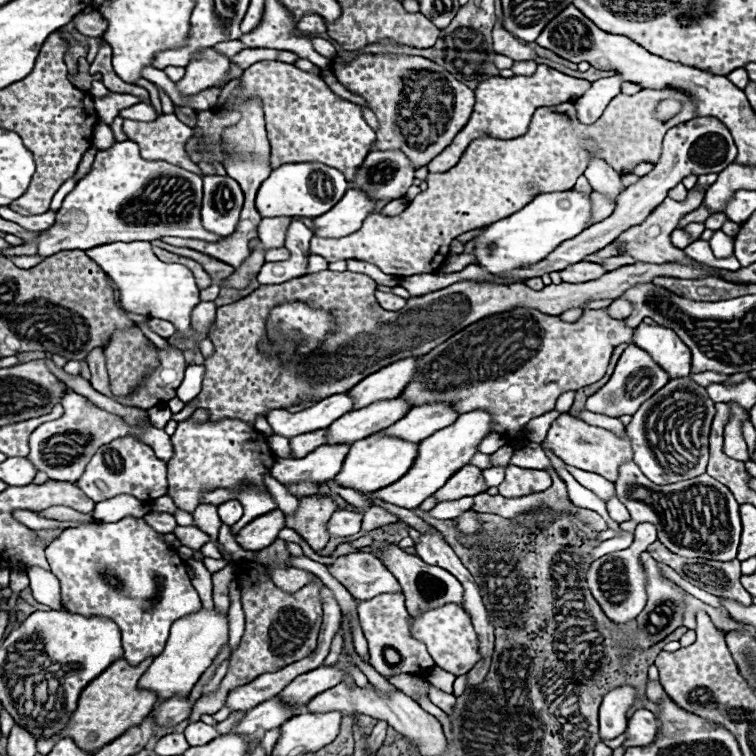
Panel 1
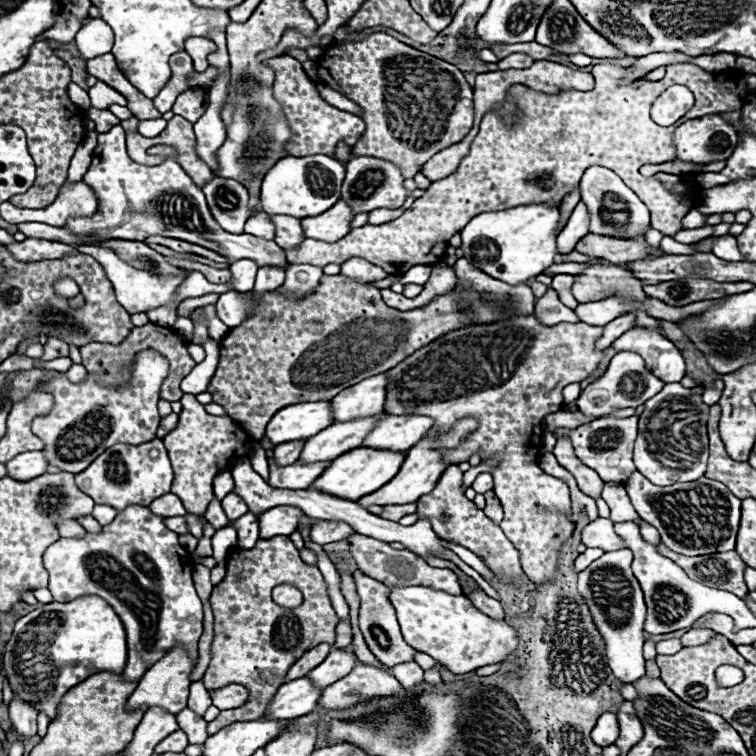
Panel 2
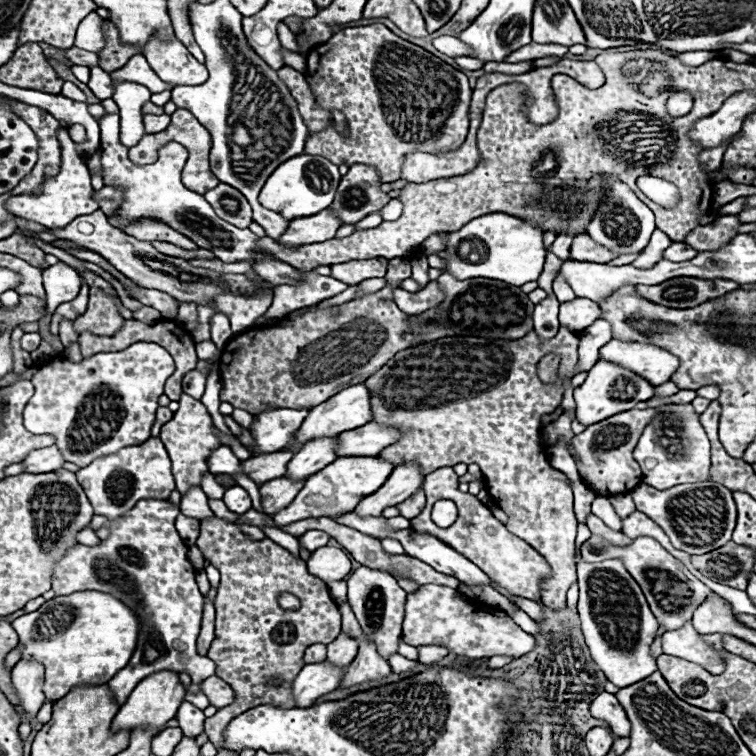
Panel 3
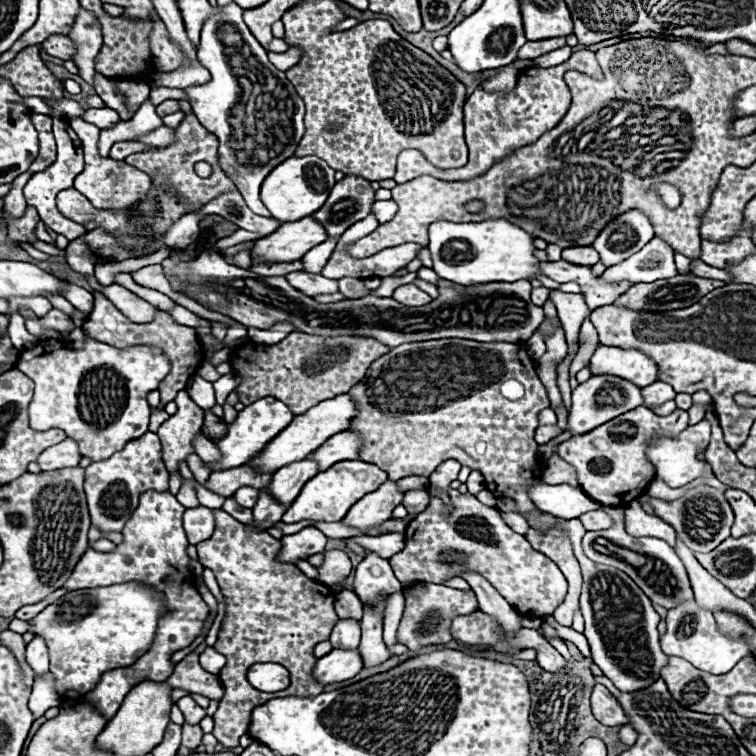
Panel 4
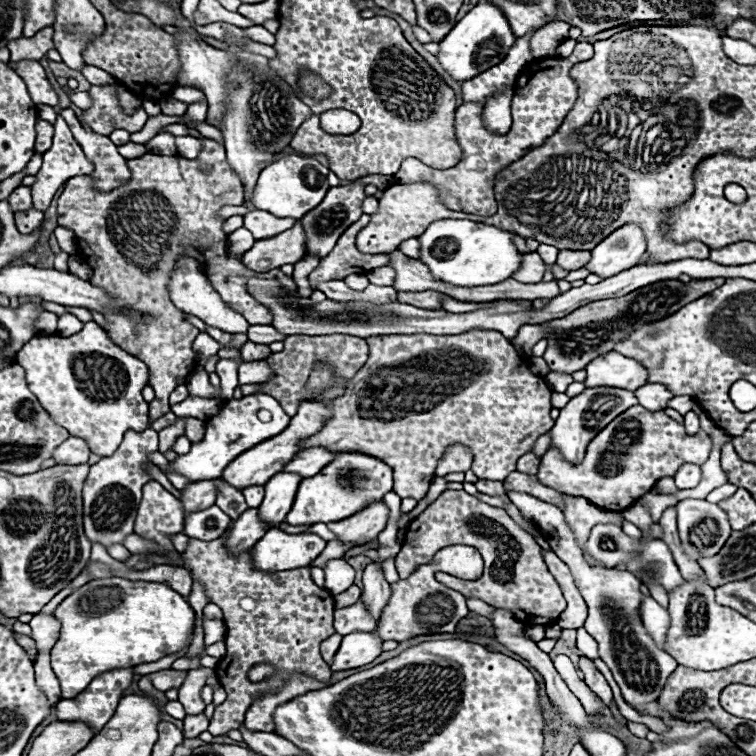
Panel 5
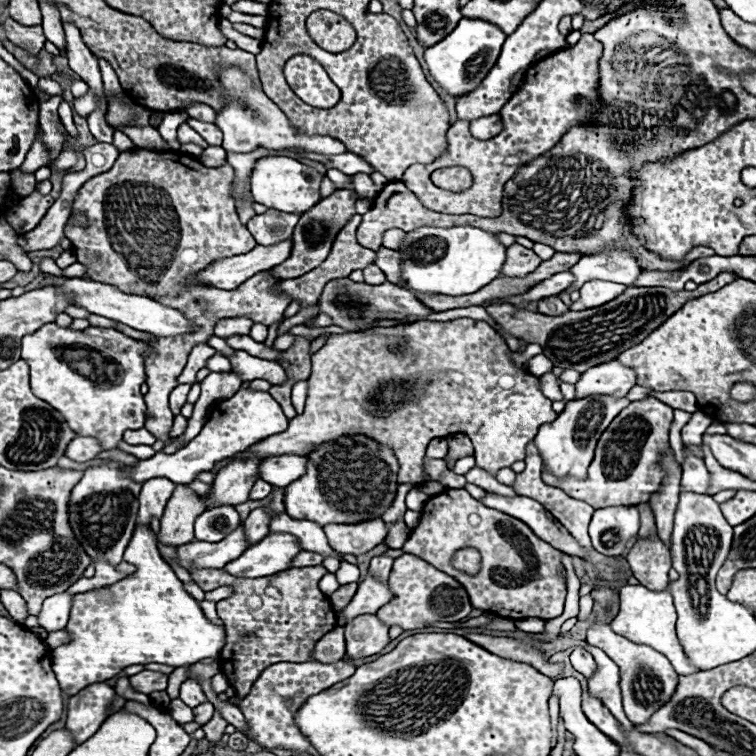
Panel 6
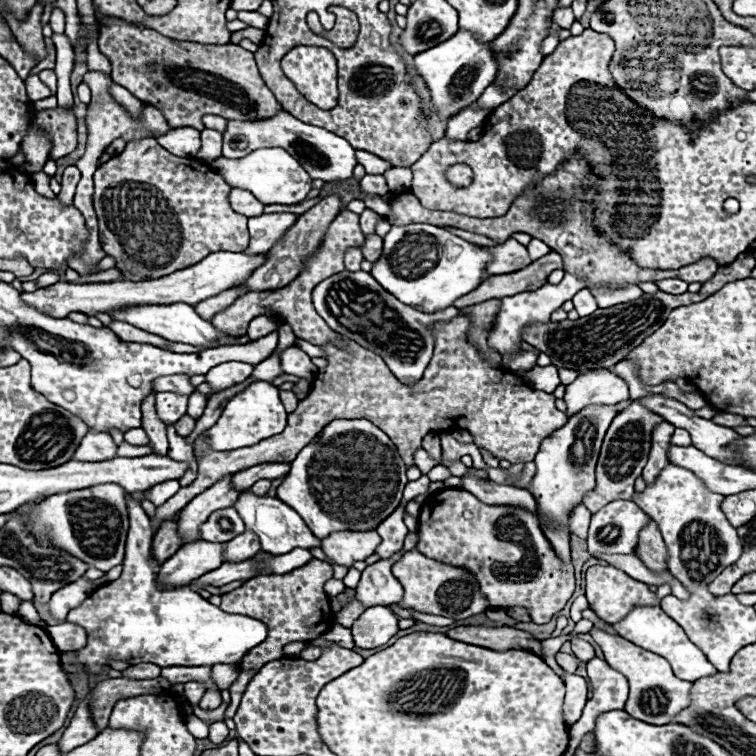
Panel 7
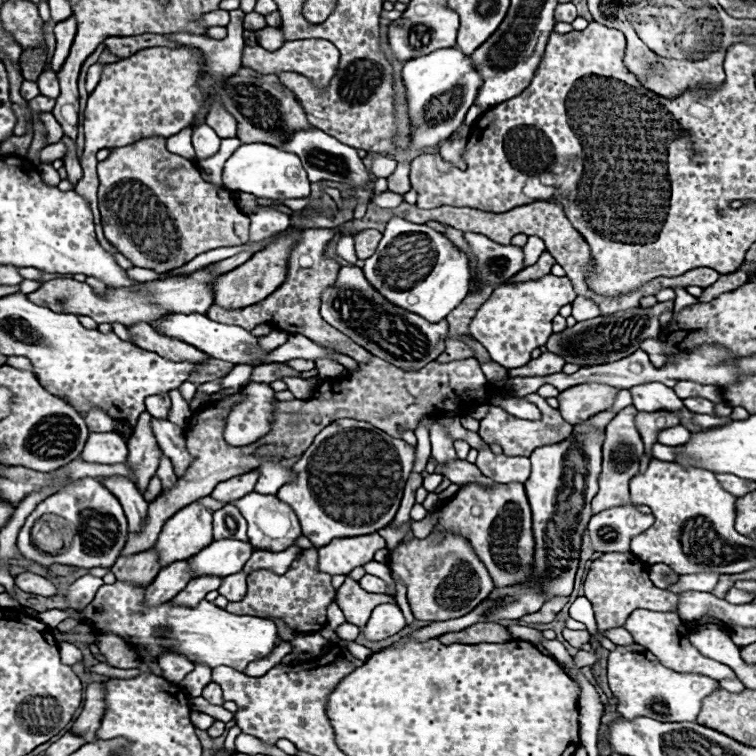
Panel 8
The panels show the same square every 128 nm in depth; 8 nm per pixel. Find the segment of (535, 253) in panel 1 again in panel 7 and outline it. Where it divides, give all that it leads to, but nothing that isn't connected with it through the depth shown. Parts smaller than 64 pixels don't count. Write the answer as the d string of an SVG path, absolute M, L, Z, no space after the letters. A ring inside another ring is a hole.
M432 224L392 226L384 236L382 258L374 262L372 276L400 302L414 306L420 312L436 312L450 306L456 298L476 290L490 258L492 254L482 246Z

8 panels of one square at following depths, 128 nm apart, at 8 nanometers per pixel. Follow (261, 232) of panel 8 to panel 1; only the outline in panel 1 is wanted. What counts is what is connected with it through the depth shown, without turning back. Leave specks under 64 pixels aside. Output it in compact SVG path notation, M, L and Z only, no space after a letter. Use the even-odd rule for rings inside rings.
M206 176L204 178L204 200L202 200L202 226L212 234L226 236L232 234L240 210L244 204L244 194L230 176Z

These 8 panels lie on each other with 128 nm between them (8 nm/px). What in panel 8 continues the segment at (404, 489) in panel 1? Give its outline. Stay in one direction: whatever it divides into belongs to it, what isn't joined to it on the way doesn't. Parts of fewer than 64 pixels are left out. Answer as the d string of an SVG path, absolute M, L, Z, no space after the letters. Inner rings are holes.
M376 532L358 538L334 538L334 542L318 548L320 570L330 576L350 574L356 566L370 562L380 548L386 548L386 542Z

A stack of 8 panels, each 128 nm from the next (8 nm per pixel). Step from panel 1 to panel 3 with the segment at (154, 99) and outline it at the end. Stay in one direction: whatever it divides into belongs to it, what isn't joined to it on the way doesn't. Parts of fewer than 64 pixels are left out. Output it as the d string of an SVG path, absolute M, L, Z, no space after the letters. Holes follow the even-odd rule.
M162 114L162 116L144 116L144 128L146 128L148 134L162 132L168 124L170 124L170 116L168 114Z

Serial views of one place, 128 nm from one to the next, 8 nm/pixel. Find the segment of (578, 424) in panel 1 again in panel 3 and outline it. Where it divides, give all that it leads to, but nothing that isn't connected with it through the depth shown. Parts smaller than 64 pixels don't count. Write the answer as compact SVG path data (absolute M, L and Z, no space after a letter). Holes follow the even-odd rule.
M654 408L646 410L626 410L622 414L614 414L614 418L606 418L602 422L596 422L594 426L588 426L584 432L576 434L572 440L572 448L578 452L580 458L580 472L588 472L588 486L604 496L614 496L614 494L626 494L634 486L640 484L642 472L638 462L632 458L632 450L646 428L646 424L652 420L656 414Z

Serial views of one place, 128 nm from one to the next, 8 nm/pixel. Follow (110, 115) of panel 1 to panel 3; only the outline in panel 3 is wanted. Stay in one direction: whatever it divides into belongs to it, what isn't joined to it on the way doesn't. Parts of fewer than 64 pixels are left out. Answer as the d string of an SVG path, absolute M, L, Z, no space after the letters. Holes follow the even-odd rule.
M98 66L90 70L90 82L88 82L88 86L96 94L96 98L100 98L100 100L106 100L106 98L110 98L110 94L114 94L114 86L112 86L110 74L106 74Z

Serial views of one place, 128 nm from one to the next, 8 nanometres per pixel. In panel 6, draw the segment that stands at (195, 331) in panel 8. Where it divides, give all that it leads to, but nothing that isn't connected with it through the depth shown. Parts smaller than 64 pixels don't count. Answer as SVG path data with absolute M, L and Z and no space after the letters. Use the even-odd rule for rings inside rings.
M70 278L62 284L54 284L56 290L62 290L62 294L74 294L74 306L86 308L92 314L110 318L114 322L122 322L126 326L132 326L142 332L150 332L152 336L178 336L178 334L188 334L192 324L184 314L180 314L174 308L162 306L146 296L136 296L136 294L124 294L116 286L94 282L94 280L84 280L84 278Z

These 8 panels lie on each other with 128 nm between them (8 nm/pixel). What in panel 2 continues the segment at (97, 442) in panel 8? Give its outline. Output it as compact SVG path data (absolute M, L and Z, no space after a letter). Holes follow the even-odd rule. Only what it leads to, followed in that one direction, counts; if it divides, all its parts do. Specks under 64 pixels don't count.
M40 450L18 454L10 462L6 462L8 476L18 478L18 482L28 482L30 478L38 478L38 474L44 474L46 468L48 468L48 462L44 460Z

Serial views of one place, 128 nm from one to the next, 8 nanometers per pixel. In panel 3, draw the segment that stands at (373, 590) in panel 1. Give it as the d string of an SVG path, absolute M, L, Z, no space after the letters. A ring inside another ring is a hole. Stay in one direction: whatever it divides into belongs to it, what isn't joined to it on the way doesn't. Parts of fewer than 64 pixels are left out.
M424 584L416 592L410 592L404 604L406 618L402 628L402 638L410 646L446 646L450 654L466 658L468 662L492 656L520 658L534 648L532 634L520 630L502 610L486 606L480 600L462 602L454 588Z

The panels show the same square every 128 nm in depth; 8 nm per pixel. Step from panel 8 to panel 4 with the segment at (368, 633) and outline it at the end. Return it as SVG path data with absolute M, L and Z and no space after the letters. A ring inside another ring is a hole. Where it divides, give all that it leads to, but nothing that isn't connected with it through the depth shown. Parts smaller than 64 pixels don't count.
M332 650L330 654L318 658L314 664L314 680L322 686L344 682L348 678L354 678L362 670L362 658L358 650Z

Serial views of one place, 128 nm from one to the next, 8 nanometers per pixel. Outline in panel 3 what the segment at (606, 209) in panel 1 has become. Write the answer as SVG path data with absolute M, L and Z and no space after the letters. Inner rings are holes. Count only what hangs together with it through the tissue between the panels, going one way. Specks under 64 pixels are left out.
M558 234L558 238L550 246L550 252L554 252L558 258L566 260L570 256L570 246L572 246L572 236L570 234Z

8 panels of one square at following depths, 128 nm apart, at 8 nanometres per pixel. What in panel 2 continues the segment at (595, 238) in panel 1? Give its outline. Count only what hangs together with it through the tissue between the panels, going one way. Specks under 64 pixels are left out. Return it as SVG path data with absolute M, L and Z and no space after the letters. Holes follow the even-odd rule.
M718 114L686 120L674 132L676 160L694 164L724 162L736 150L738 134Z

